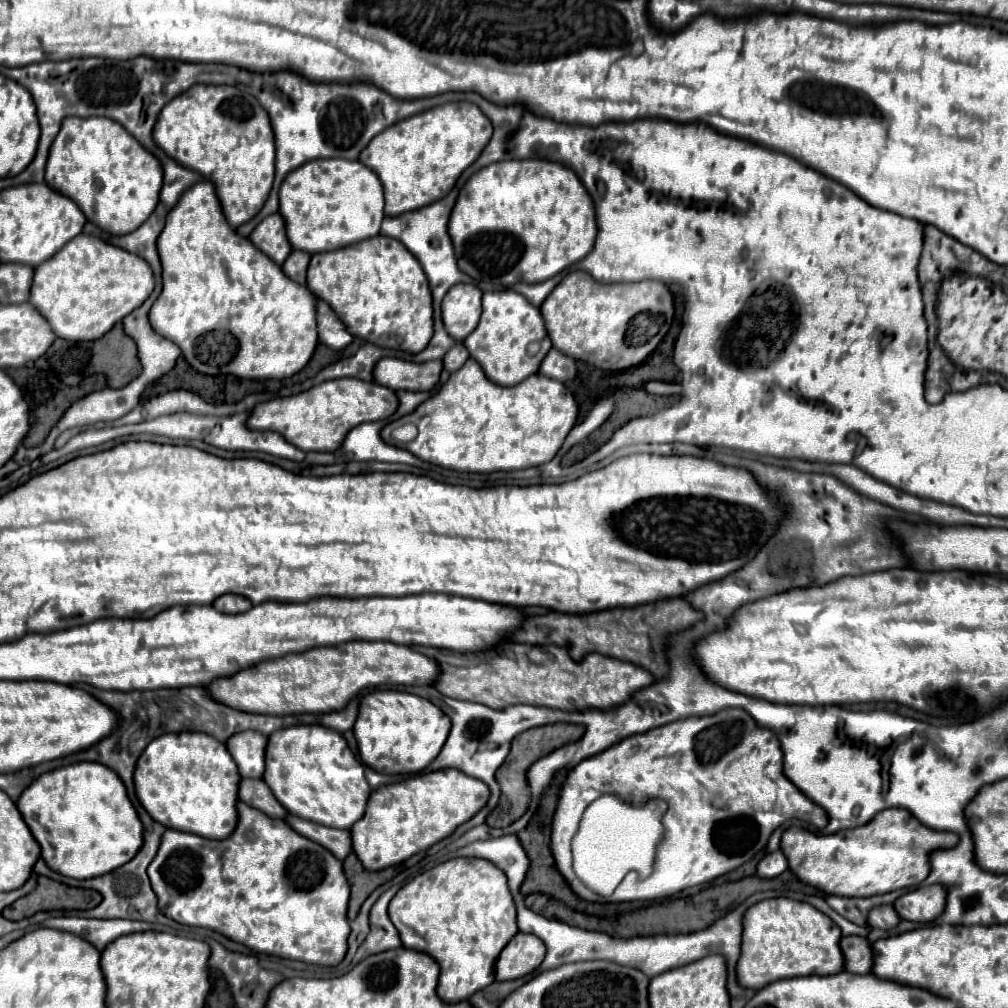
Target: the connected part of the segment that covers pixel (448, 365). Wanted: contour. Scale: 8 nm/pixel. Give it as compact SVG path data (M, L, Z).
M453 345L449 351L447 351L447 355L443 357L443 365L445 365L445 369L447 371L457 371L457 369L461 369L463 367L463 363L469 359L469 351L465 349L465 345Z

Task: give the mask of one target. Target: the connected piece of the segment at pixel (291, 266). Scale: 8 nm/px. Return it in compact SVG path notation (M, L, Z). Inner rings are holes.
M293 251L287 261L283 263L283 271L287 277L291 277L293 281L305 285L305 273L307 273L307 265L311 261L311 253L307 251Z

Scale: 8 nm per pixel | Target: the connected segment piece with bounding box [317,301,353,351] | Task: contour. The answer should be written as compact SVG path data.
M317 301L317 325L319 325L319 341L331 347L333 351L341 351L353 341L353 337L345 331L343 323L335 317L335 313L325 301Z

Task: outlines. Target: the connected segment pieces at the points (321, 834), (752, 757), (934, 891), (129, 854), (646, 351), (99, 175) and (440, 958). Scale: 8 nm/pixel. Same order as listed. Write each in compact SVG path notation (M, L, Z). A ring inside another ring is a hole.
M289 815L285 819L293 829L297 829L297 833L301 833L303 837L309 837L311 841L317 841L319 845L323 845L325 849L329 849L337 859L345 859L351 851L353 851L353 843L351 843L351 831L343 831L343 829L333 829L333 827L325 827L295 815Z
M723 709L709 717L689 717L685 721L675 721L673 725L663 725L661 729L651 729L641 737L627 737L625 741L613 745L613 749L605 749L597 757L589 757L589 761L581 761L573 773L567 775L567 781L561 789L561 797L557 803L557 811L553 817L551 831L551 851L557 863L557 869L581 899L585 901L601 901L601 897L589 891L573 873L571 867L571 839L579 829L579 821L583 811L601 795L611 793L619 795L623 801L639 805L649 799L667 801L669 809L665 815L665 841L659 845L655 871L647 879L639 879L637 873L629 873L615 895L605 897L603 903L623 903L623 901L643 901L643 899L661 899L683 889L713 881L729 871L735 871L749 859L753 859L759 851L765 849L769 835L787 819L801 819L813 827L827 825L827 813L803 797L803 793L783 775L783 753L777 741L777 735L771 729L765 729L753 723L743 709Z
M927 885L901 895L893 905L901 919L929 923L943 913L945 901L947 901L945 885Z
M83 761L35 779L17 807L41 845L45 863L73 879L93 879L129 863L143 845L143 823L127 797L125 785L103 763Z
M573 271L543 301L541 313L555 349L599 369L621 371L643 363L655 351L673 323L675 305L661 281L597 283L589 273Z
M65 117L49 151L45 181L49 187L71 197L87 221L107 233L127 235L155 211L163 185L163 167L153 153L113 119Z
M451 859L417 875L391 899L389 917L399 931L403 947L423 951L439 963L441 977L437 985L437 995L447 1003L467 1001L475 991L491 985L495 981L495 961L499 953L519 931L515 903L507 885L507 877L497 865L485 859Z

